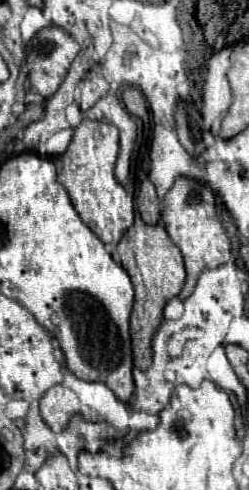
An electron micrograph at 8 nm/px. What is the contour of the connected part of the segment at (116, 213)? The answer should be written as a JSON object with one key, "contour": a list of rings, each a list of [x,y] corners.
{"contour":[[[83,120],[63,156],[63,170],[57,180],[67,190],[79,218],[99,236],[103,244],[117,244],[133,224],[133,194],[115,178],[115,162],[119,156],[119,130],[99,120]]]}

